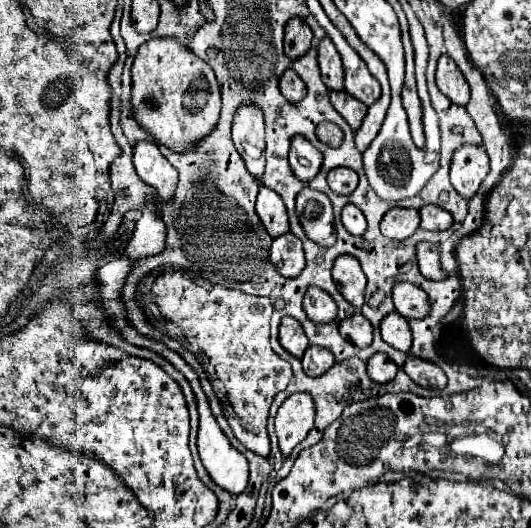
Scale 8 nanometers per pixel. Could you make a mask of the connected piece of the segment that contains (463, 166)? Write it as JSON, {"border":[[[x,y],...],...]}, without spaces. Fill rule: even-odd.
{"border":[[[462,145],[450,165],[450,183],[464,197],[470,199],[488,175],[488,155],[482,145]]]}

